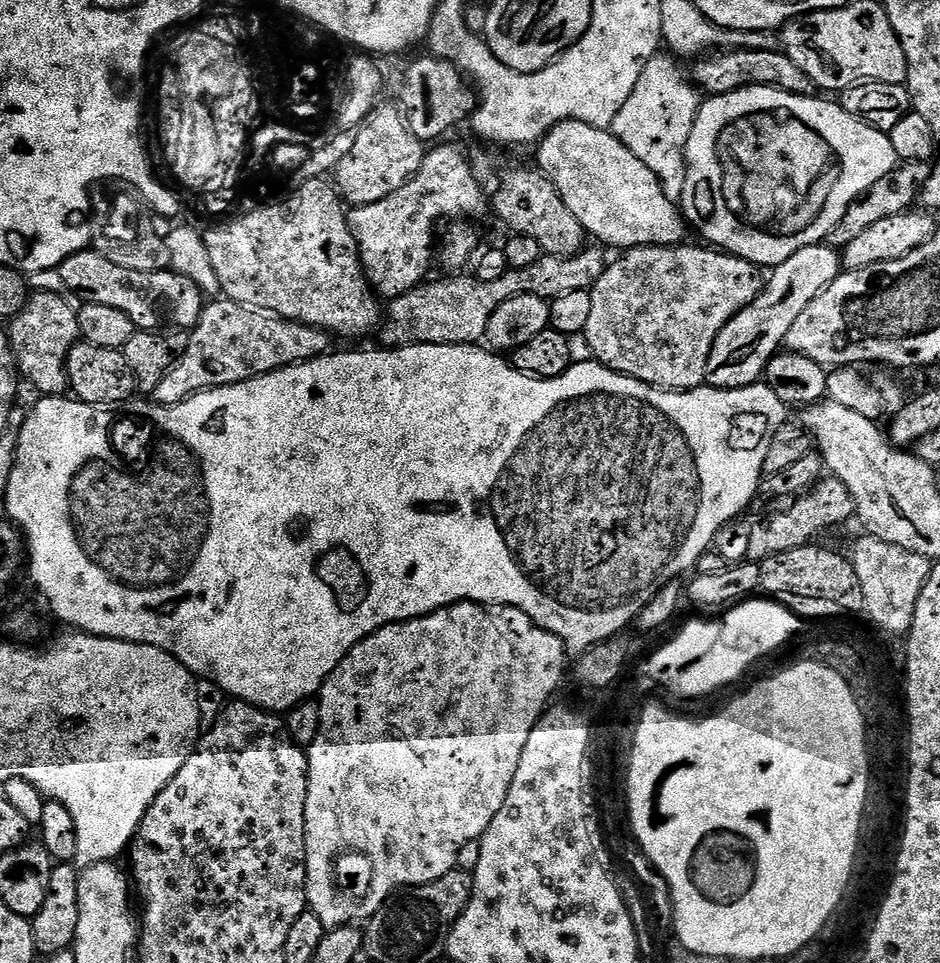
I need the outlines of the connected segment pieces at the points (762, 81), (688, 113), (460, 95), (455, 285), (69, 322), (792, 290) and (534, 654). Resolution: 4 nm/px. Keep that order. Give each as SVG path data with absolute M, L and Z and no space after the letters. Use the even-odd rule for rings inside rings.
M771 47L766 50L758 50L757 48L717 50L697 59L695 64L695 83L705 93L714 96L721 96L739 88L753 88L754 86L777 88L795 96L807 96L814 88L811 78L800 70L798 66L794 66L794 62L789 58L787 52L783 50L775 52Z
M671 54L651 56L636 85L623 97L624 105L619 105L616 115L610 120L612 135L620 139L642 163L650 166L660 179L664 193L673 202L684 195L688 177L688 161L684 159L684 152L688 149L688 139L702 103L697 85L689 77L689 81L684 77L680 64L681 61Z
M424 56L409 66L402 84L402 102L412 132L425 142L444 135L462 121L465 123L479 107L477 91L455 61L435 60L432 56Z
M585 246L572 256L549 256L541 254L534 266L514 268L502 274L498 281L482 281L475 275L456 274L453 280L429 279L427 282L412 288L406 294L395 297L392 304L387 305L386 315L378 329L378 337L385 349L405 348L408 344L476 344L483 341L488 334L490 318L494 318L494 310L502 306L502 302L510 302L515 296L541 296L549 302L556 300L562 294L574 294L574 290L589 291L602 278L610 260L604 257L605 249L600 246Z
M33 291L27 306L11 317L9 324L12 325L6 328L8 342L12 346L19 375L23 379L25 376L40 391L41 397L65 395L70 388L68 355L81 339L77 305L63 300L56 292Z
M821 242L811 244L798 254L790 254L786 262L777 264L771 269L765 288L760 296L743 308L740 313L721 330L708 363L707 383L713 388L750 388L768 371L768 363L774 359L777 352L785 347L790 326L794 321L840 277L842 271L842 256L837 249Z
M471 602L452 604L448 608L440 608L436 612L419 616L413 620L403 620L400 624L387 624L385 628L378 630L374 634L370 634L348 651L348 656L342 658L342 662L338 667L324 679L324 684L319 690L318 699L320 701L320 709L322 710L322 726L318 730L318 738L314 738L314 742L307 745L306 748L308 754L308 797L306 798L307 907L315 912L318 919L324 923L325 929L334 929L340 925L355 925L357 922L361 922L360 920L366 919L367 916L373 915L372 917L375 917L389 903L390 895L388 896L388 891L395 884L404 884L400 886L429 884L456 868L458 854L462 850L462 846L466 846L466 842L470 842L471 840L479 840L484 835L484 831L490 826L490 822L494 822L498 810L502 810L502 802L506 802L506 794L510 794L510 786L514 782L514 774L518 774L518 762L522 758L522 750L526 746L526 742L530 742L530 734L534 730L534 726L540 721L540 717L544 715L546 709L549 707L550 701L548 699L555 694L556 687L559 686L560 679L564 676L564 656L566 657L566 649L563 641L554 634L547 632L546 629L539 628L521 608L505 608L498 604L474 604ZM354 860L364 860L365 866L372 868L373 874L376 875L376 880L368 881L364 890L356 890L346 882L344 868L348 862Z

